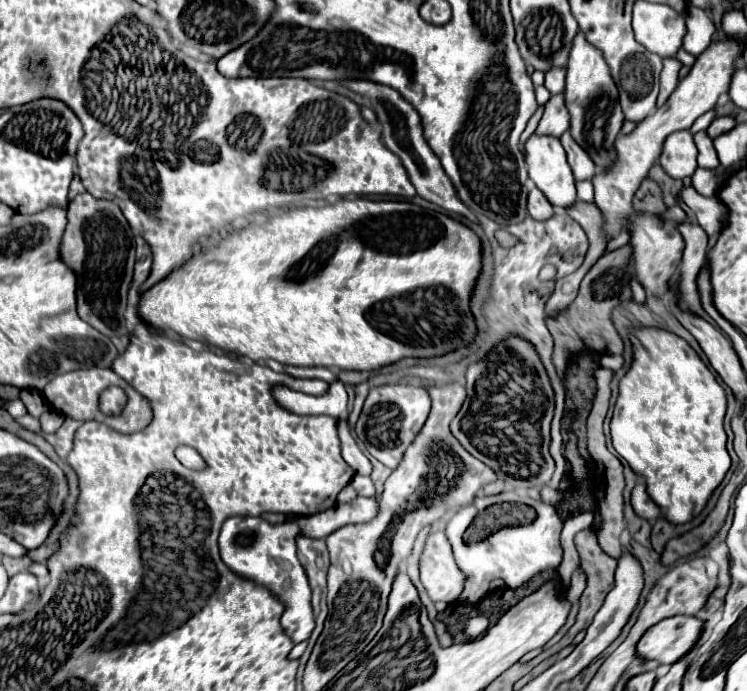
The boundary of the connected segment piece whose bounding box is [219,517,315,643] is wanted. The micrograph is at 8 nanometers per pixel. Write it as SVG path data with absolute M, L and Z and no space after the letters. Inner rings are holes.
M229 517L219 535L219 551L221 559L233 573L265 585L279 595L279 599L283 599L287 609L281 617L281 625L293 643L301 643L311 637L315 619L311 611L311 589L307 585L307 575L297 559L295 535L297 527L291 523L271 525L261 517Z

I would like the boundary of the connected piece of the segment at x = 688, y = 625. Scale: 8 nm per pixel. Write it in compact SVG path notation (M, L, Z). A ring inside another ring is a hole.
M679 617L677 623L673 623L673 619L663 619L645 631L637 643L637 655L647 661L655 659L659 663L675 663L693 649L701 631L703 621L697 617Z

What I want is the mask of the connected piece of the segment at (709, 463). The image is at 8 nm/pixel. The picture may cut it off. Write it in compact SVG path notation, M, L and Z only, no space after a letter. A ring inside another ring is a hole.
M635 329L631 341L635 347L633 365L619 383L619 397L611 419L613 447L629 463L633 473L645 477L647 493L655 505L661 507L665 519L673 525L683 525L703 511L731 467L725 449L727 435L723 429L727 409L725 391L687 341L675 333L661 329Z

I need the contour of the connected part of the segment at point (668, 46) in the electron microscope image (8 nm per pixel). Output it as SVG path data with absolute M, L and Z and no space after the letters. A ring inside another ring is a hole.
M637 1L633 7L633 31L647 51L667 59L681 49L687 27L685 17L675 13L673 7Z

